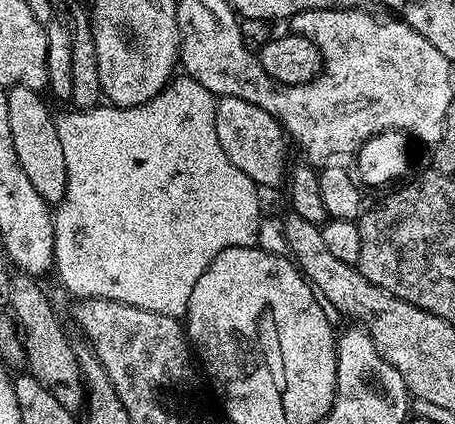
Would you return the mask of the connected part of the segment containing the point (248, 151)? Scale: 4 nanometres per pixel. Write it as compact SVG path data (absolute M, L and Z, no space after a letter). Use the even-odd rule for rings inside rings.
M219 98L215 104L215 123L217 124L217 140L221 140L221 148L225 148L225 156L245 176L254 180L256 186L284 185L289 174L289 161L287 162L288 139L279 121L269 112L257 108L257 104L249 104L249 100L236 98Z

